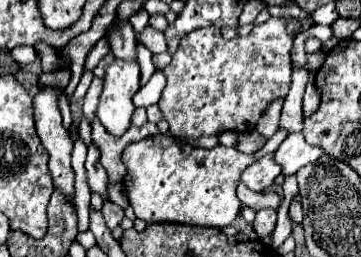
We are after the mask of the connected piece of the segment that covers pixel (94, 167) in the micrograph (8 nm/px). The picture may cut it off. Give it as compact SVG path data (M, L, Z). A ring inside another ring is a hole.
M95 145L89 147L85 169L87 169L87 183L91 187L91 193L97 193L97 195L101 195L103 201L109 201L109 195L107 195L109 179L107 179L107 171L99 163L99 151L95 149Z

